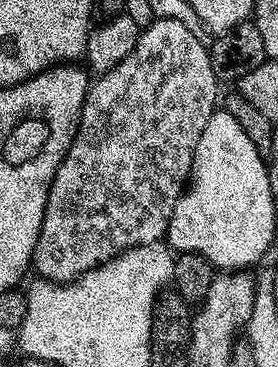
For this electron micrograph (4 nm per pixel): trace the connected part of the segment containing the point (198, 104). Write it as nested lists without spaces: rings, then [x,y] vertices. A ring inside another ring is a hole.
[[[157,17],[152,21],[141,31],[141,38],[135,43],[131,55],[127,55],[127,59],[123,59],[123,63],[119,63],[119,67],[100,74],[90,84],[83,103],[77,134],[59,167],[59,171],[55,171],[55,179],[51,183],[51,191],[47,195],[47,207],[43,211],[43,227],[39,231],[39,241],[35,243],[33,252],[32,268],[35,273],[37,269],[36,276],[38,278],[58,283],[74,281],[81,274],[107,263],[113,257],[118,257],[125,249],[134,249],[140,245],[156,245],[168,234],[171,211],[175,211],[175,203],[185,192],[189,172],[192,170],[192,161],[195,159],[196,144],[199,143],[203,129],[207,127],[207,121],[211,119],[218,108],[217,88],[219,88],[219,82],[211,67],[206,42],[202,38],[196,37],[187,27],[183,27],[183,23],[170,17]]]

